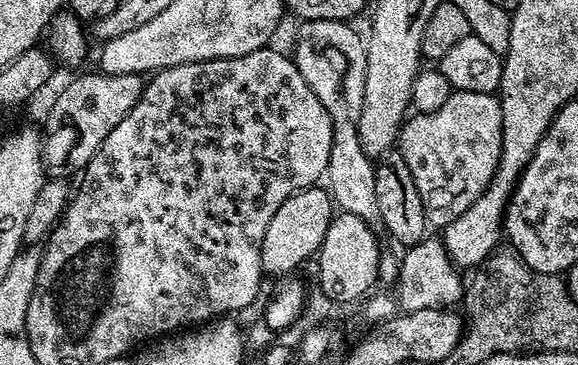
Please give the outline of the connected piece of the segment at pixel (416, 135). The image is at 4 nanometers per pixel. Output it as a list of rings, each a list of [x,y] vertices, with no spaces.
[[[457,90],[437,111],[413,113],[400,127],[398,149],[422,196],[429,227],[449,226],[490,184],[500,159],[502,108],[496,94]]]

